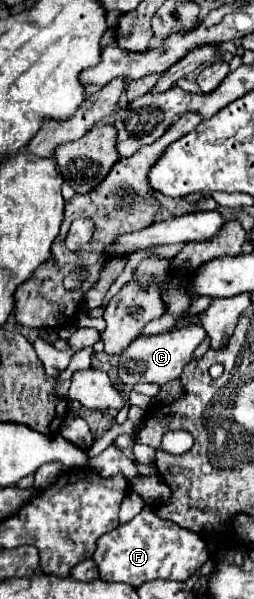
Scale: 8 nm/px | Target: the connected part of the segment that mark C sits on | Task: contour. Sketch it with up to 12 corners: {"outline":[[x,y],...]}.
{"outline":[[200,324],[138,336],[118,366],[122,384],[180,378],[206,338]]}

